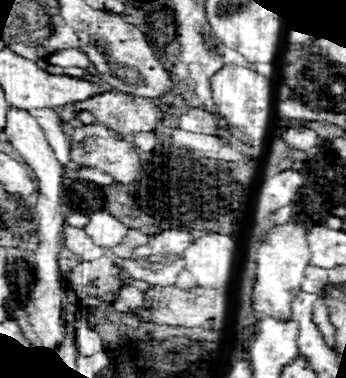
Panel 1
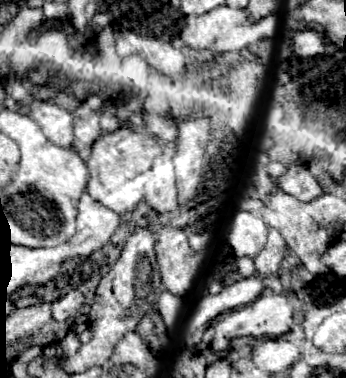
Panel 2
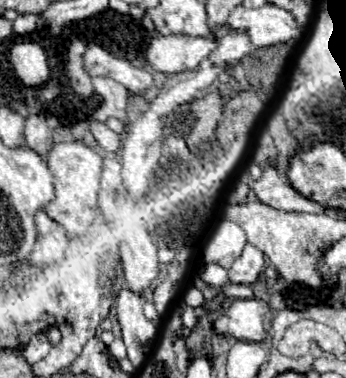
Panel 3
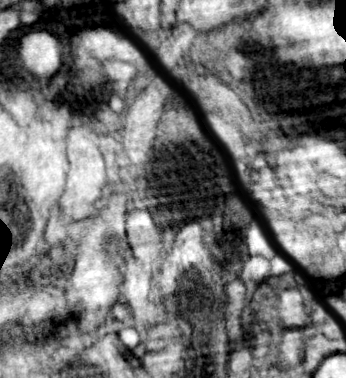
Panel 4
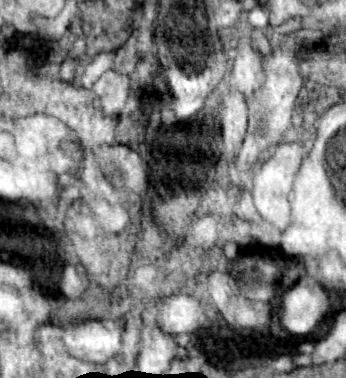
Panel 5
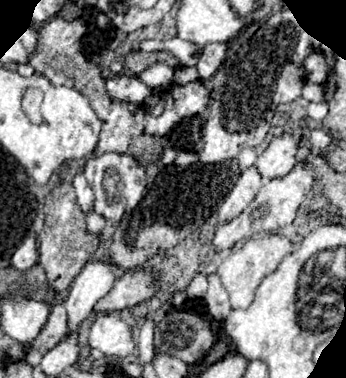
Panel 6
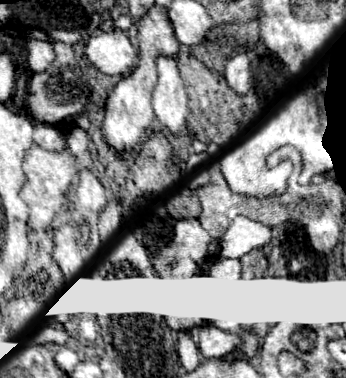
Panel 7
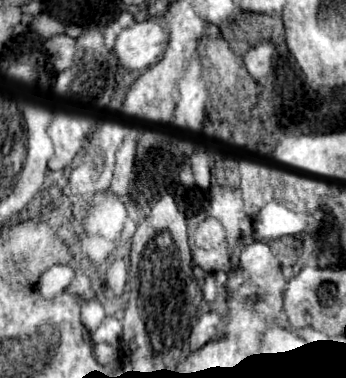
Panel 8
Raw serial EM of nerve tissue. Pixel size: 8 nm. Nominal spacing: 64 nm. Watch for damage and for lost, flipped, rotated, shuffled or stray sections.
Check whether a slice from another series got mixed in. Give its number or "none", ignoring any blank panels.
none

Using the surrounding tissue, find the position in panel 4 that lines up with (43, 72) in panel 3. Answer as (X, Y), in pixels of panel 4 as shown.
(54, 59)

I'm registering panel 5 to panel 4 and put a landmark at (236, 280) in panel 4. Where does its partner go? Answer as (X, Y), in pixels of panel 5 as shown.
(143, 55)

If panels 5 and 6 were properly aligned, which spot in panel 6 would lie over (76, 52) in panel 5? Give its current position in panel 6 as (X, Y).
(139, 52)

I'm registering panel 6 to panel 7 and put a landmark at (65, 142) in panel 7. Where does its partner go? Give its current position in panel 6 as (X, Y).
(208, 292)

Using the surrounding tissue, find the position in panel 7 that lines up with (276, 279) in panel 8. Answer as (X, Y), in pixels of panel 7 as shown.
(252, 334)

